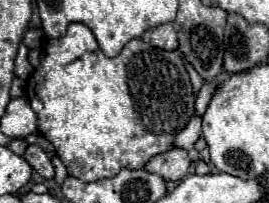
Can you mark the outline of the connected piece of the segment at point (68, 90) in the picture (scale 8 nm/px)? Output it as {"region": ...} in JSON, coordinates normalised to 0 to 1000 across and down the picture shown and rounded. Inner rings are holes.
{"region":[[[271,108],[271,118],[257,118],[242,177],[227,177],[219,197],[190,197],[190,187],[167,197],[167,286],[152,296],[152,325],[138,335],[138,355],[123,355],[123,374],[100,404],[100,493],[108,493],[115,532],[138,562],[138,611],[145,611],[152,660],[204,719],[204,739],[212,739],[227,798],[242,808],[249,847],[264,867],[309,887],[309,897],[353,897],[368,877],[413,877],[457,818],[472,818],[472,828],[532,828],[561,768],[584,768],[584,759],[628,739],[636,709],[643,709],[643,680],[710,591],[710,571],[717,571],[717,493],[725,493],[725,463],[717,463],[717,433],[710,433],[710,404],[703,404],[703,365],[688,345],[688,315],[680,315],[680,286],[673,286],[665,256],[628,256],[628,246],[569,236],[561,217],[539,217],[524,187],[502,187],[480,217],[465,217],[465,236],[428,286],[398,286],[383,266],[383,305],[368,305],[368,256],[375,246],[361,227],[361,197],[353,197],[346,158],[316,118]]]}

